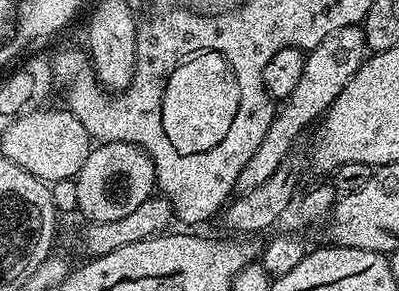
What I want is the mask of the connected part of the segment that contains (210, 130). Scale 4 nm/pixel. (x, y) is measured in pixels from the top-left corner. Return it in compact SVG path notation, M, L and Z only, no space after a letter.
M201 56L179 66L159 96L163 96L161 132L181 154L197 154L197 150L215 144L223 136L227 124L237 122L237 118L231 118L237 104L235 80L217 56Z

